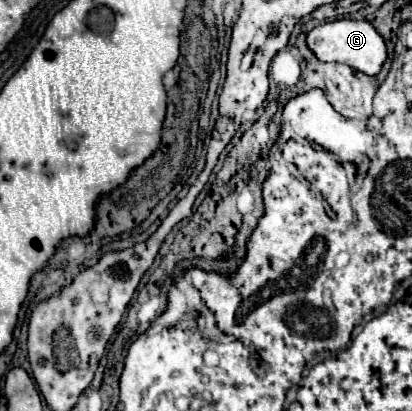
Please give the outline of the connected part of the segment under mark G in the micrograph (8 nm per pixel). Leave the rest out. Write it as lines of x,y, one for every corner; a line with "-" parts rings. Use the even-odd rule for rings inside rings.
334,20
308,32
308,48
322,62
342,62
368,76
376,76
388,58
388,48
380,32
368,20

